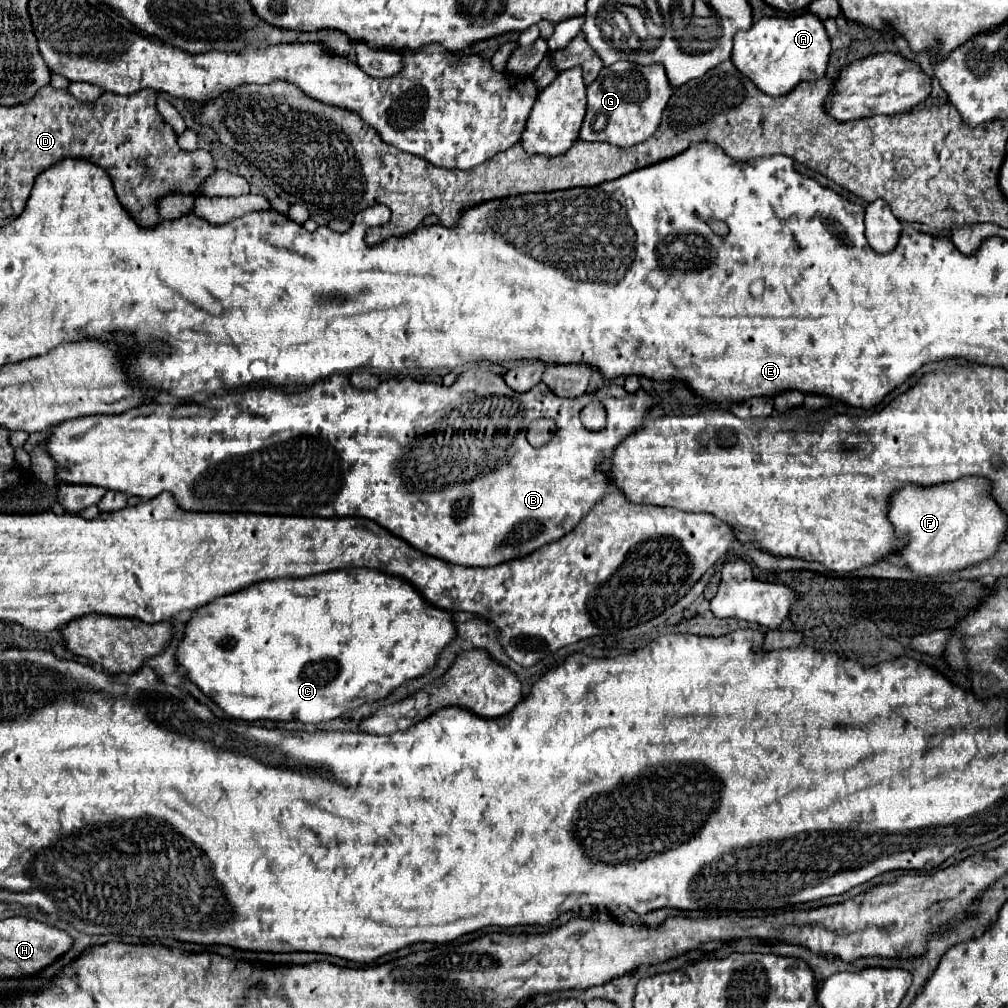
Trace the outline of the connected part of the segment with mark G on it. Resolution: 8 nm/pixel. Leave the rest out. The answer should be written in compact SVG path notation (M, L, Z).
M617 61L603 67L599 77L587 87L587 115L579 139L605 141L617 147L631 147L645 141L659 127L671 93L673 87L661 63L637 65L631 61Z

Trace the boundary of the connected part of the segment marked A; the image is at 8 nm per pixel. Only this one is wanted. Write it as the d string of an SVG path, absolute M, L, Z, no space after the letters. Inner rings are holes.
M813 13L797 17L763 17L749 31L739 31L733 37L733 65L749 77L763 93L781 97L793 91L803 81L825 77L831 57L831 41L823 21Z

